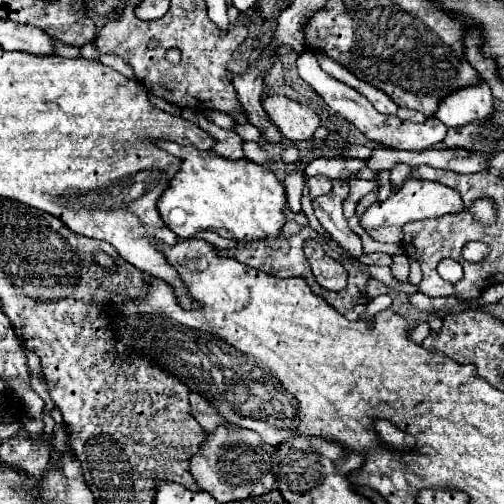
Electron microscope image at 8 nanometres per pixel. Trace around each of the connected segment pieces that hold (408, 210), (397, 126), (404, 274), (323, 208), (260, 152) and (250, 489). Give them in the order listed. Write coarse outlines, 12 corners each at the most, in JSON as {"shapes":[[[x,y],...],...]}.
{"shapes":[[[406,177],[398,193],[374,203],[364,229],[462,211],[456,189]],[[310,51],[298,75],[366,139],[408,151],[440,143],[446,127],[378,113],[346,83],[324,73]],[[392,255],[392,277],[408,283],[408,257]],[[334,179],[328,195],[312,201],[332,239],[360,257],[362,241],[348,227],[342,203],[348,181]],[[246,141],[244,157],[253,162],[267,165],[267,152],[257,143]],[[218,427],[190,471],[220,503],[276,487],[248,429]]]}

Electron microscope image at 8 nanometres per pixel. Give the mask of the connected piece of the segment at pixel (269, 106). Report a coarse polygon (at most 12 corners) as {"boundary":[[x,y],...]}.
{"boundary":[[268,95],[262,107],[282,137],[306,141],[320,127],[310,107]]}

